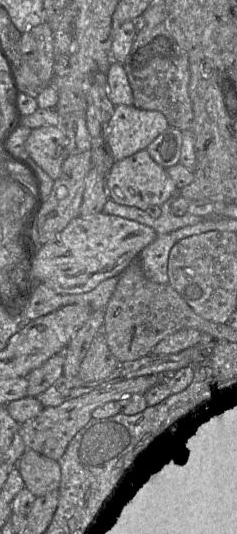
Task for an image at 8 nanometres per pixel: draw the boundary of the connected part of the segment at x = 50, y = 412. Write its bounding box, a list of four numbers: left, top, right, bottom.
[19,374,169,461]

